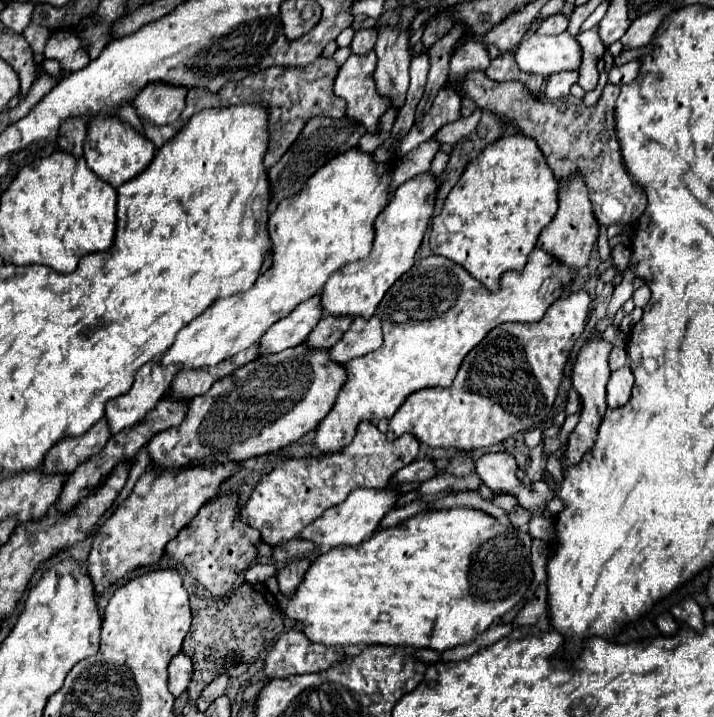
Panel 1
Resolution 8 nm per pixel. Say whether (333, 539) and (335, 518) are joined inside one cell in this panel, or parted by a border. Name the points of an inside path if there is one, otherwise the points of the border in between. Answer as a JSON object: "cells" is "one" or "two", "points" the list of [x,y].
{"cells":"one","points":[[340,533]]}

